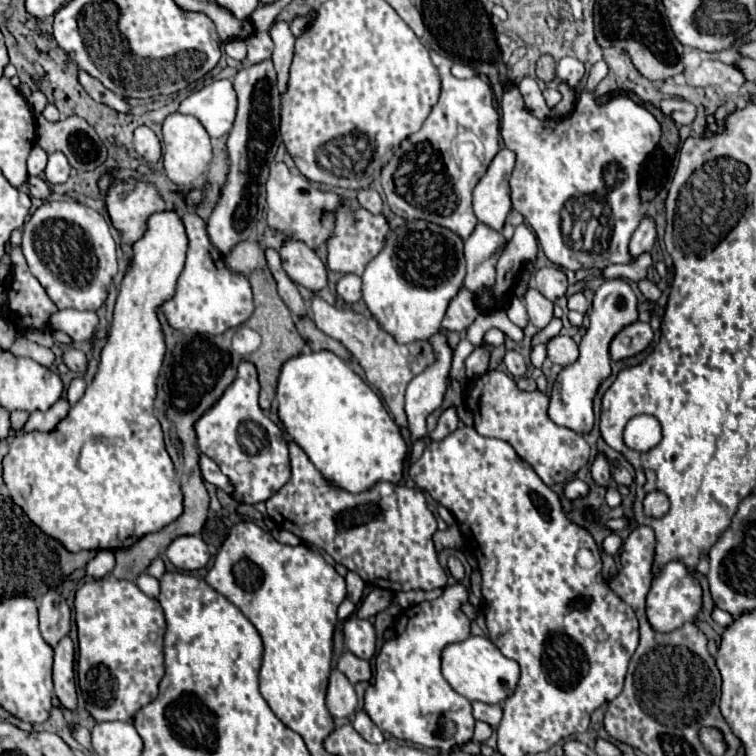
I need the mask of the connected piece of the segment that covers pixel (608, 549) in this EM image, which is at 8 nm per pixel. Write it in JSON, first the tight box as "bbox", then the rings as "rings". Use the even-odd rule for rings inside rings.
{"bbox":[602,532,623,556],"rings":[[[611,532],[603,541],[602,547],[604,551],[612,556],[619,552],[620,547],[622,547],[623,541],[614,532]]]}

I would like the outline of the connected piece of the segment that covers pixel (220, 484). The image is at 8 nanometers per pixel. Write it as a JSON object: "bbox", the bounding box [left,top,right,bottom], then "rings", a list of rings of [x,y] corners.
{"bbox":[200,456,234,496],"rings":[[[200,456],[200,468],[202,468],[202,478],[206,480],[206,482],[210,482],[210,484],[214,484],[216,488],[220,488],[220,490],[224,490],[228,496],[234,496],[234,486],[230,486],[230,478],[226,478],[220,470],[218,470],[218,466],[216,466],[216,462],[214,460],[210,460],[208,456]]]}

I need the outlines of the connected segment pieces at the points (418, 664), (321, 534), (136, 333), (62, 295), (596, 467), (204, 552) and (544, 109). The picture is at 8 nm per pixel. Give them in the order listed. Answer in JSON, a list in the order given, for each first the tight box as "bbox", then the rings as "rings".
[{"bbox":[364,582,472,752],"rings":[[[458,582],[446,586],[440,598],[420,602],[400,616],[396,636],[382,646],[376,658],[374,684],[364,694],[364,710],[382,732],[442,752],[472,738],[472,706],[450,688],[440,670],[442,650],[450,642],[462,642],[470,636],[470,620],[462,612],[464,602],[468,602],[468,588]]]},{"bbox":[266,442,448,590],"rings":[[[288,442],[290,448],[290,462],[292,462],[292,476],[290,480],[266,500],[268,516],[284,530],[292,530],[298,538],[322,546],[338,564],[346,566],[348,570],[356,572],[364,582],[388,590],[434,590],[444,588],[448,582],[445,568],[438,562],[438,552],[434,546],[434,532],[436,532],[436,518],[426,506],[426,498],[420,488],[408,488],[390,482],[378,482],[370,490],[360,494],[350,494],[342,488],[332,486],[316,466],[306,458],[306,452],[294,442]]]},{"bbox":[2,208,188,552],"rings":[[[170,208],[170,210],[164,210],[164,212],[154,212],[146,222],[146,234],[142,234],[142,238],[138,238],[138,242],[134,242],[134,246],[132,246],[130,264],[128,264],[128,270],[124,274],[120,294],[118,294],[118,300],[116,300],[116,306],[114,306],[114,320],[112,320],[112,328],[110,328],[110,334],[108,334],[108,342],[102,348],[98,372],[96,372],[94,380],[88,384],[86,394],[68,410],[66,418],[62,422],[58,422],[58,426],[54,430],[16,434],[12,444],[10,444],[10,452],[4,456],[4,462],[2,462],[4,464],[4,484],[10,490],[10,498],[24,510],[24,514],[44,534],[50,534],[52,538],[58,538],[58,542],[62,542],[62,546],[66,546],[66,550],[70,550],[70,552],[80,552],[80,550],[112,550],[114,552],[114,550],[130,548],[134,542],[138,542],[138,538],[142,538],[150,532],[158,532],[160,528],[168,526],[170,522],[174,522],[182,514],[182,492],[180,492],[180,486],[176,482],[172,460],[170,460],[170,456],[166,452],[166,446],[164,446],[160,422],[154,418],[152,408],[154,408],[154,398],[156,398],[156,378],[158,378],[158,370],[162,366],[162,358],[164,358],[164,350],[166,350],[162,324],[158,320],[158,310],[162,308],[162,302],[168,302],[174,296],[178,274],[182,272],[182,266],[186,262],[186,250],[188,250],[188,238],[186,238],[186,228],[184,228],[184,222],[182,222],[182,208]]]},{"bbox":[22,200,118,310],"rings":[[[76,200],[44,202],[22,226],[22,252],[30,272],[44,286],[58,310],[98,310],[118,270],[116,242],[106,218]]]},{"bbox":[592,454,612,488],"rings":[[[600,454],[594,464],[592,464],[592,478],[598,486],[608,488],[612,484],[612,474],[610,474],[610,462]]]},{"bbox":[166,536,210,570],"rings":[[[178,536],[166,548],[166,556],[180,570],[198,570],[210,560],[208,546],[200,536]]]},{"bbox":[518,78,550,118],"rings":[[[524,78],[520,84],[518,84],[522,96],[524,96],[524,102],[526,102],[526,108],[536,116],[536,118],[548,118],[550,116],[550,108],[546,106],[544,98],[542,98],[542,92],[536,84],[536,80],[532,78]]]}]

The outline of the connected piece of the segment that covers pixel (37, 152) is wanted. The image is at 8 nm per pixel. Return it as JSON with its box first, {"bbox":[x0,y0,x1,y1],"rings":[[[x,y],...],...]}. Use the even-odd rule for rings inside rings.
{"bbox":[28,146,48,176],"rings":[[[34,146],[30,156],[28,156],[28,174],[30,176],[40,176],[46,168],[46,160],[48,160],[46,150],[42,150],[40,146]]]}

